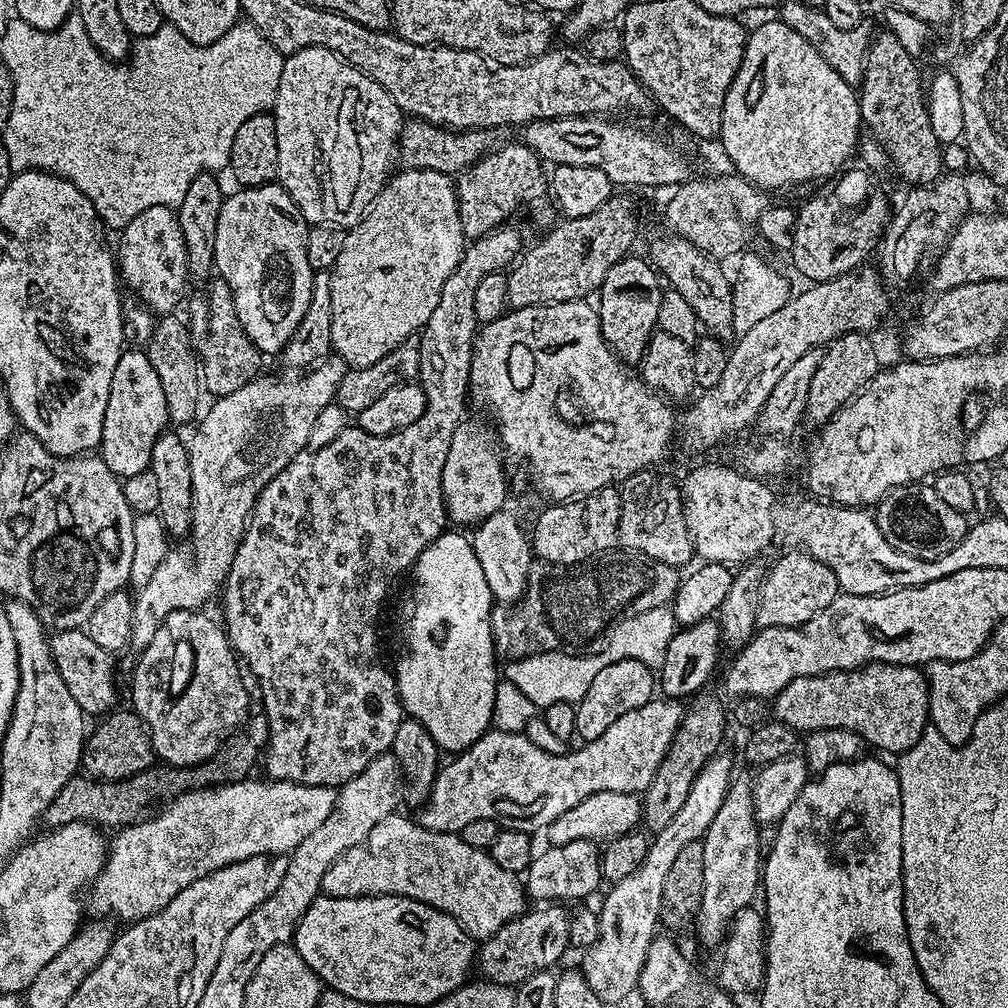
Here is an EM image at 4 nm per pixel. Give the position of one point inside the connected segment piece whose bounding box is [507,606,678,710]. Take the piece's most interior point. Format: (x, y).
(549, 677)

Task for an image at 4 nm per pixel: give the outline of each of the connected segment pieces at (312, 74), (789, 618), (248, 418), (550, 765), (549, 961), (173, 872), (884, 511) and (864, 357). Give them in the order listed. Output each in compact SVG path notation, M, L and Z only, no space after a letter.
M303 48L284 57L282 78L278 82L278 94L274 105L274 115L276 117L276 133L278 134L278 170L276 175L280 187L285 188L290 194L290 198L296 203L298 210L309 225L335 224L337 228L345 230L353 228L359 220L364 218L365 212L376 201L377 194L384 189L384 185L388 183L390 173L393 171L392 160L394 164L394 153L398 148L402 127L402 113L394 102L394 98L390 98L390 94L381 84L371 80L367 74L354 67L354 65L347 64L336 53L325 48Z
M788 552L776 560L776 565L767 569L764 585L760 588L757 629L799 626L810 622L814 614L826 610L840 592L840 583L830 566L817 560L811 552Z
M332 354L327 358L319 361L315 365L314 370L304 370L299 374L288 374L292 376L267 376L261 374L256 379L251 380L246 386L242 386L242 390L234 390L234 394L226 394L225 396L213 399L212 409L208 413L199 417L198 423L195 425L196 433L193 434L192 440L188 444L188 457L190 458L190 478L192 479L192 523L190 525L190 535L181 548L173 547L162 558L162 562L149 580L139 589L140 593L135 593L134 603L135 611L142 612L162 612L162 614L179 613L184 614L189 610L200 610L205 606L204 603L211 598L212 595L221 591L225 578L230 574L230 566L234 562L234 554L240 545L240 539L244 536L244 526L248 523L248 516L252 512L252 507L256 505L256 499L260 497L261 490L266 487L270 481L276 477L284 467L296 457L296 455L308 448L308 438L310 436L310 426L314 426L314 418L318 418L321 408L327 404L333 403L336 398L336 387L338 382L342 382L346 371L346 365L339 356Z
M653 698L646 706L630 710L630 714L622 714L622 718L618 718L618 722L614 722L614 726L606 730L606 734L581 743L577 752L569 750L563 755L539 749L519 732L489 730L478 742L474 742L455 758L449 759L452 761L448 765L445 763L442 770L437 771L432 791L423 801L424 809L418 815L418 823L435 832L458 834L469 822L478 822L478 818L503 818L505 821L508 819L508 822L519 822L529 829L544 830L560 814L573 809L584 798L599 791L642 794L650 786L658 766L666 758L672 739L680 729L680 720L684 717L685 709L679 699Z
M536 906L536 909L526 910L520 916L515 916L506 926L502 926L494 935L487 937L478 948L478 972L485 981L493 984L518 986L526 978L539 972L555 969L556 963L564 956L564 951L570 948L570 912L564 906Z
M241 778L230 784L191 788L171 797L157 816L121 827L113 840L111 837L102 870L90 885L93 913L112 911L111 915L123 922L153 916L190 882L222 866L251 856L292 853L302 838L314 834L330 818L330 810L336 805L335 787L263 779Z
M928 482L903 484L890 490L875 505L874 515L876 525L882 530L886 542L894 546L894 550L925 558L938 558L954 550L954 546L966 538L970 527L969 517L954 510L954 506L949 506L938 494L938 490Z
M847 332L836 337L823 349L818 370L810 382L810 398L806 402L806 416L810 421L826 422L839 412L855 396L864 391L865 386L881 371L880 356L876 353L873 337L866 332Z

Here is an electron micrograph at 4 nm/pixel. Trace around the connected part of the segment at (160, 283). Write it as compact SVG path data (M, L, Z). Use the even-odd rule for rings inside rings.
M150 206L150 210L142 210L142 214L138 214L138 218L134 218L129 222L124 229L119 233L120 236L120 252L118 248L118 276L122 281L123 287L129 288L131 295L135 297L139 303L142 303L149 308L154 314L172 314L177 311L176 307L181 307L182 301L185 299L186 291L184 292L184 287L190 284L190 277L188 274L188 267L186 266L186 242L182 238L182 226L178 222L176 217L176 212L173 209L167 208L166 206Z

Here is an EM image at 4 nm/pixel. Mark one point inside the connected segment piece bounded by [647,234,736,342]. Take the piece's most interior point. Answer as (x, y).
(697, 276)

